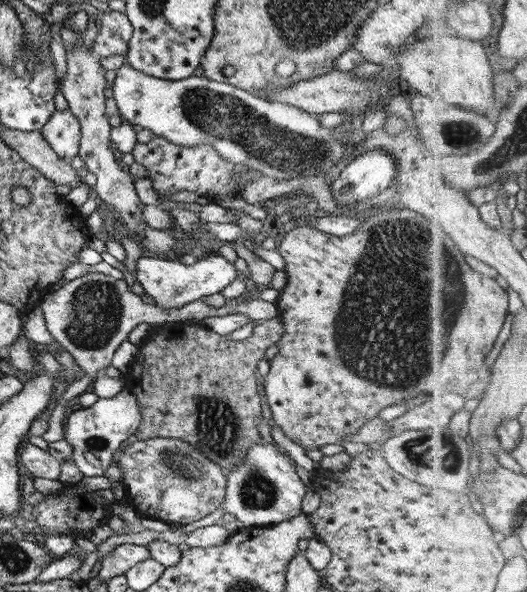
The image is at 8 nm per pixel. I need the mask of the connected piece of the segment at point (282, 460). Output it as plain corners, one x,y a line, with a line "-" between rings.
275,441
253,443
245,460
226,476
225,497
219,503
224,513
229,513
245,527
266,527
301,514
301,500
307,490
295,472
295,464

